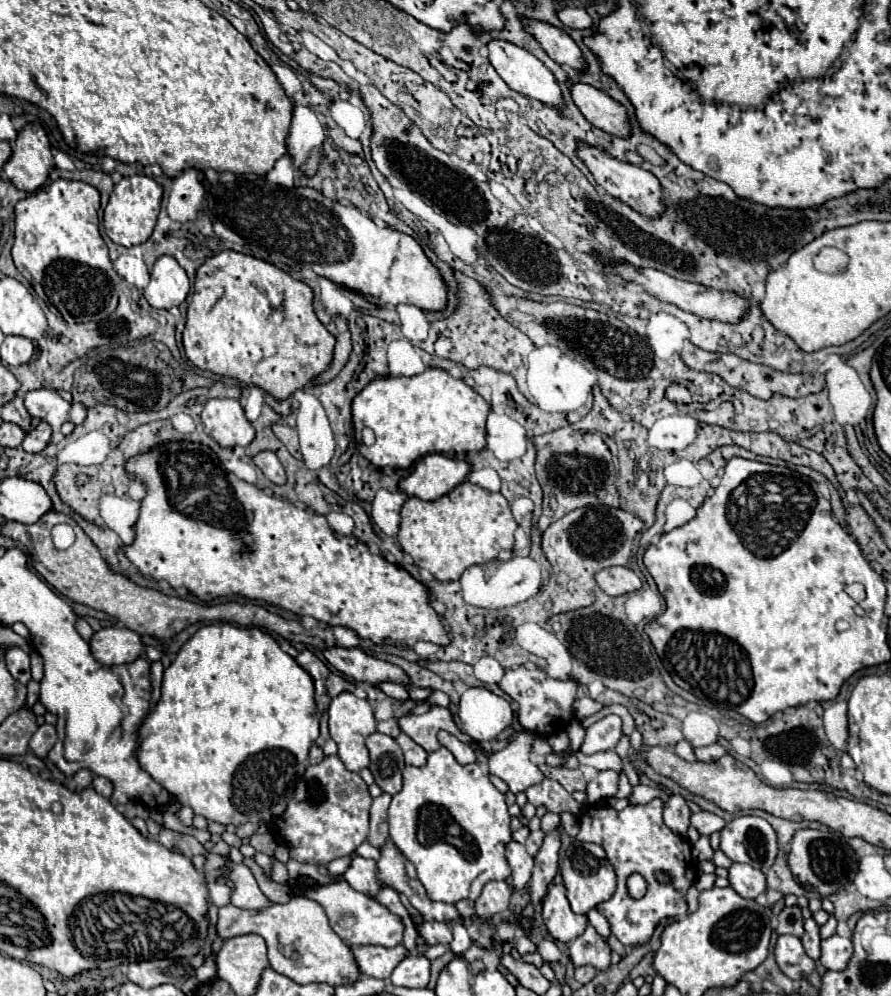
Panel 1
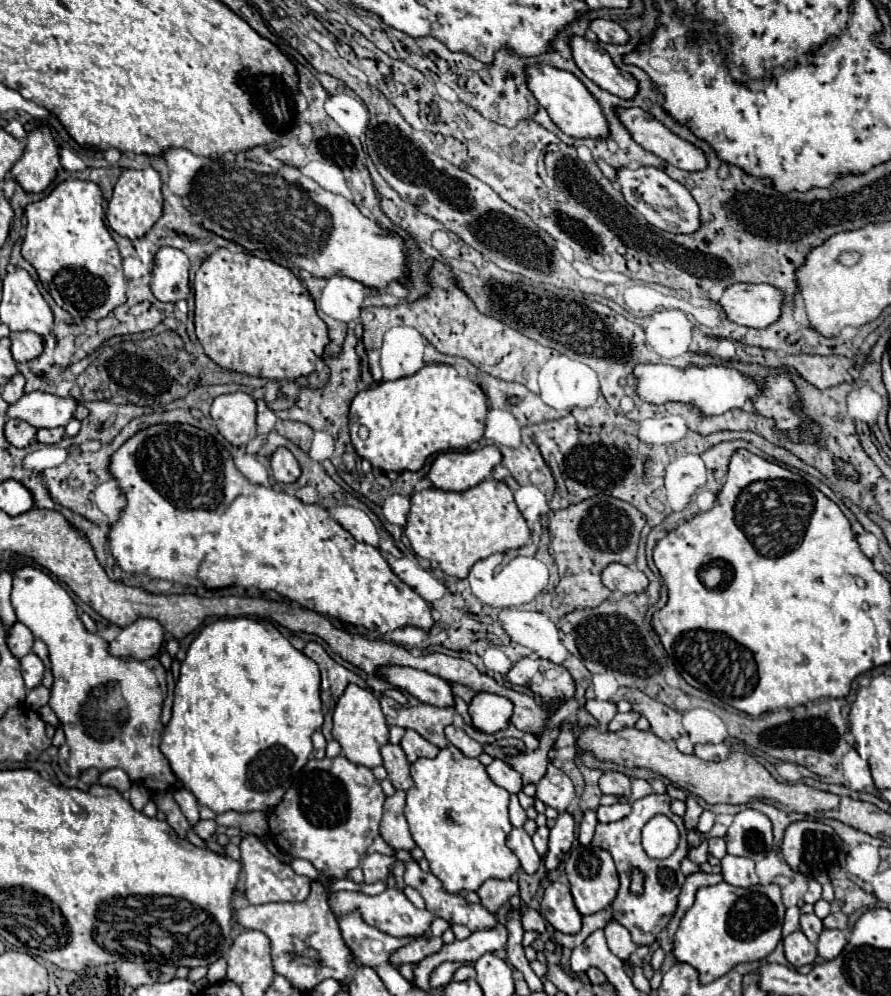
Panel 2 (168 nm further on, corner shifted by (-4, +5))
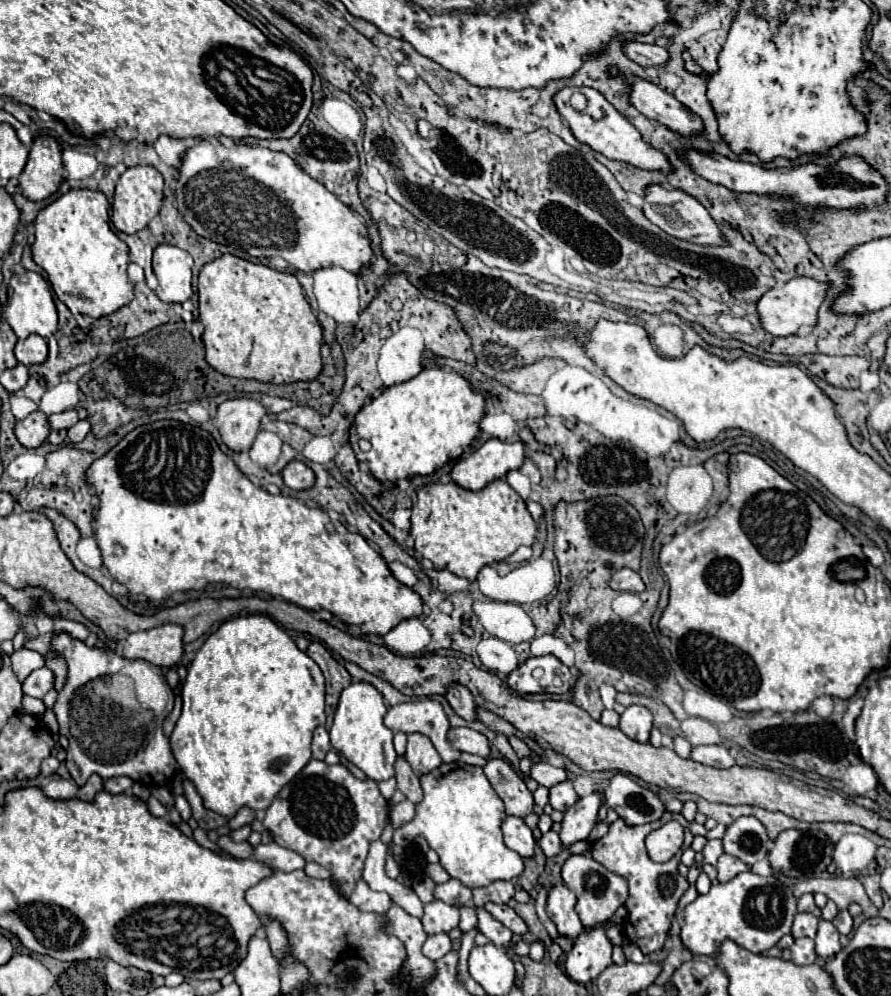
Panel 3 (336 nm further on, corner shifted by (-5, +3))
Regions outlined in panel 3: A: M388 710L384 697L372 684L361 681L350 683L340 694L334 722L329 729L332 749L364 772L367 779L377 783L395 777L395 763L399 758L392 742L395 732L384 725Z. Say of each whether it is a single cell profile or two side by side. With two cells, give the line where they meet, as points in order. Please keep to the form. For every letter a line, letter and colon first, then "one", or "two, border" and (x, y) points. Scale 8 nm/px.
A: one

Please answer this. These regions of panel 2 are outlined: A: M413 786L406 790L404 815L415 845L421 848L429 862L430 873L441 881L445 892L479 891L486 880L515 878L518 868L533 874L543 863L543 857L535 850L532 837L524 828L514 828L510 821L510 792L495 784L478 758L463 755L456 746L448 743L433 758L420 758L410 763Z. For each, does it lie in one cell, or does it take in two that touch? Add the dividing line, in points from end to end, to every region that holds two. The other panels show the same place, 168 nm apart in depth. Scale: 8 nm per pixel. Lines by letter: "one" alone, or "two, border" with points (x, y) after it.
A: two, border (513, 827), (508, 832), (505, 843), (518, 859), (520, 867)

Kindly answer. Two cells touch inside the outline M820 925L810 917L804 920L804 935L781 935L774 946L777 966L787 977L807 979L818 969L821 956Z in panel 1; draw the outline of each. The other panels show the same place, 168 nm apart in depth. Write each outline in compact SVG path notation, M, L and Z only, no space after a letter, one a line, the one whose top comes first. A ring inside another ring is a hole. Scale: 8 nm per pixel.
M813 917L804 920L804 935L800 938L807 956L818 963L821 956L820 943L822 939L820 939L820 925L817 925Z
M781 935L774 949L777 966L791 979L806 980L818 969L818 963L805 953L800 937Z

